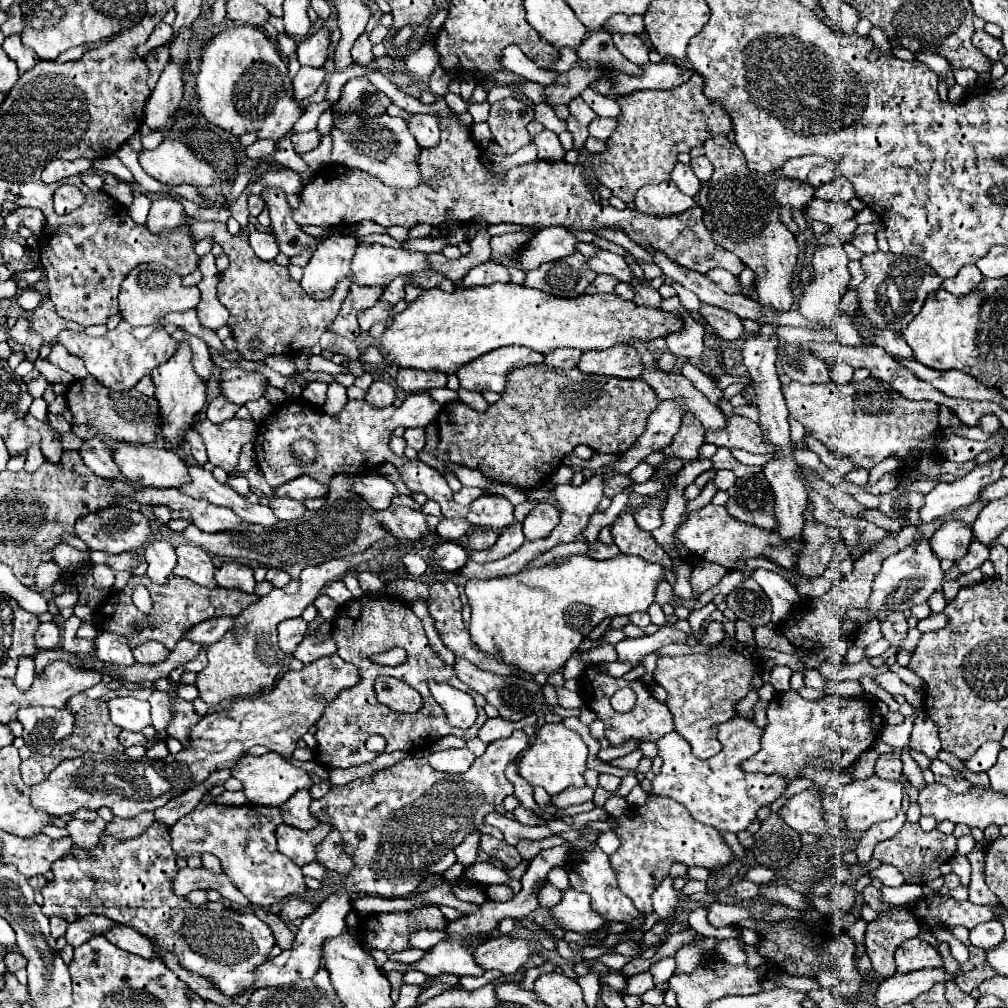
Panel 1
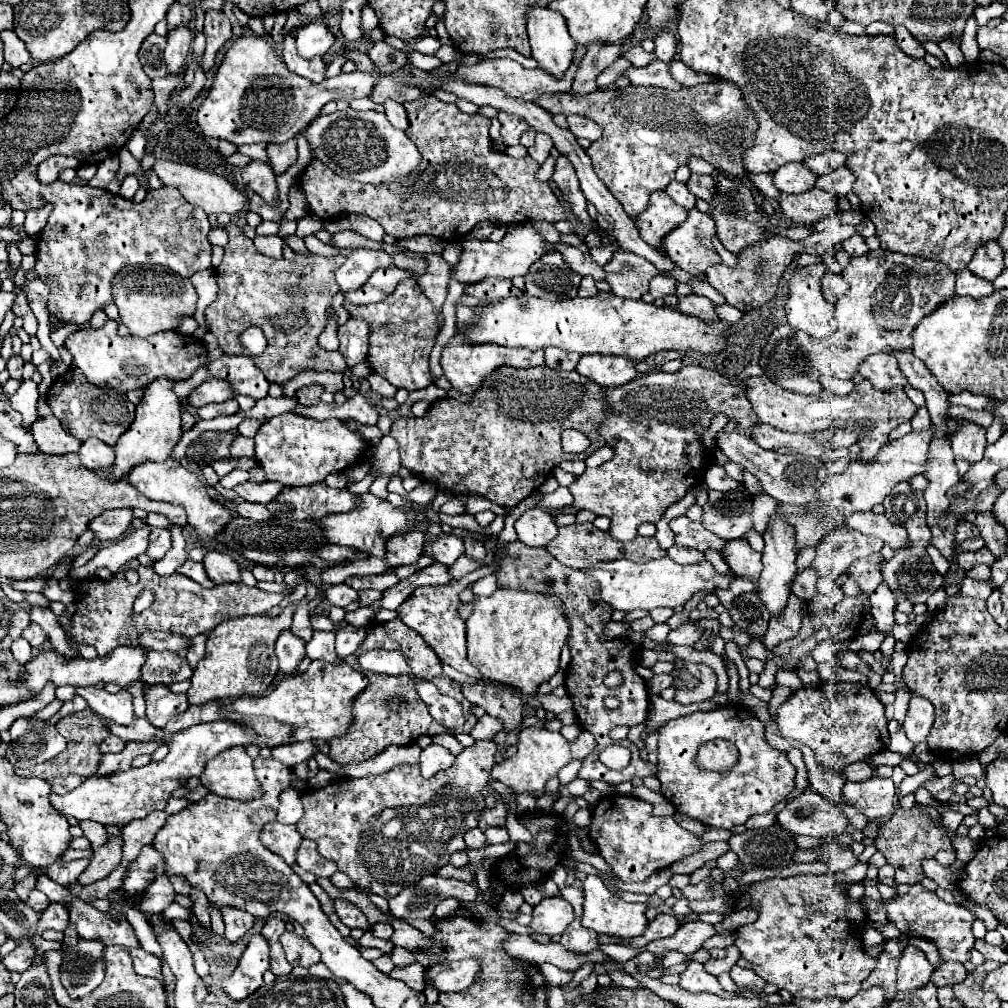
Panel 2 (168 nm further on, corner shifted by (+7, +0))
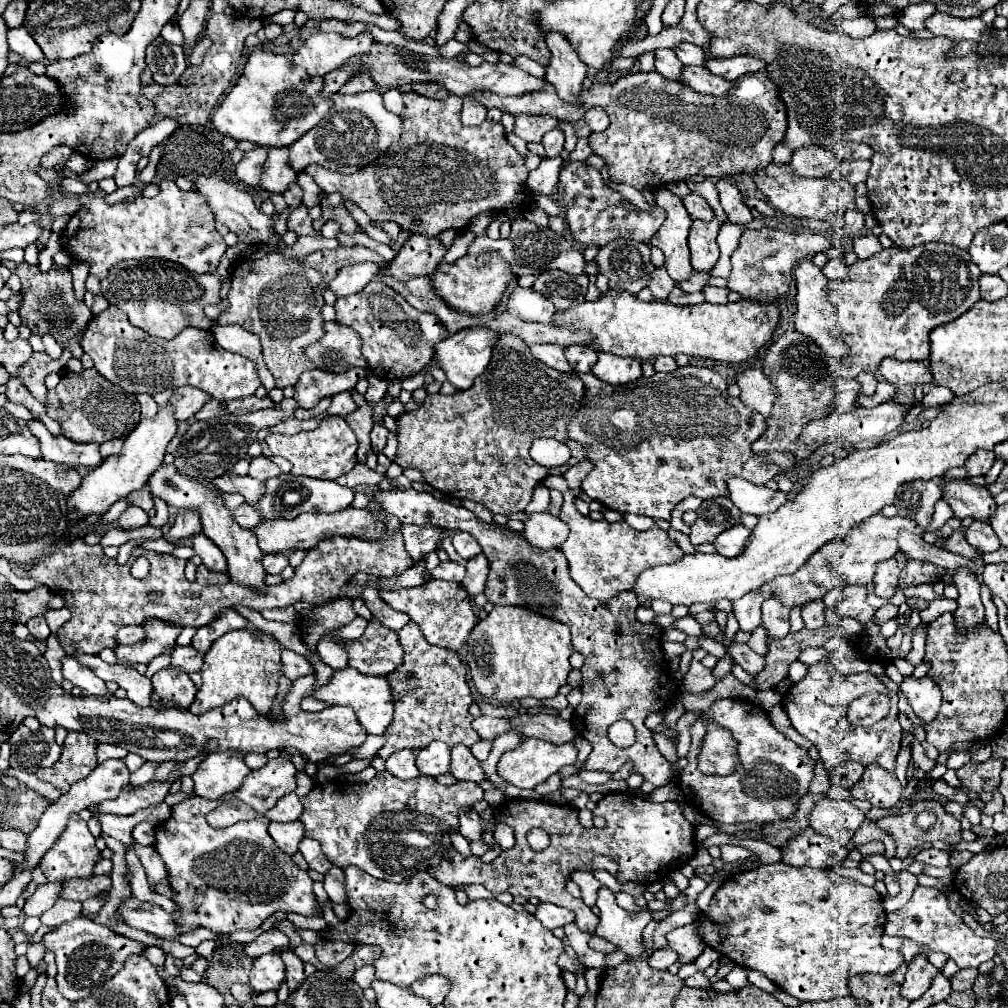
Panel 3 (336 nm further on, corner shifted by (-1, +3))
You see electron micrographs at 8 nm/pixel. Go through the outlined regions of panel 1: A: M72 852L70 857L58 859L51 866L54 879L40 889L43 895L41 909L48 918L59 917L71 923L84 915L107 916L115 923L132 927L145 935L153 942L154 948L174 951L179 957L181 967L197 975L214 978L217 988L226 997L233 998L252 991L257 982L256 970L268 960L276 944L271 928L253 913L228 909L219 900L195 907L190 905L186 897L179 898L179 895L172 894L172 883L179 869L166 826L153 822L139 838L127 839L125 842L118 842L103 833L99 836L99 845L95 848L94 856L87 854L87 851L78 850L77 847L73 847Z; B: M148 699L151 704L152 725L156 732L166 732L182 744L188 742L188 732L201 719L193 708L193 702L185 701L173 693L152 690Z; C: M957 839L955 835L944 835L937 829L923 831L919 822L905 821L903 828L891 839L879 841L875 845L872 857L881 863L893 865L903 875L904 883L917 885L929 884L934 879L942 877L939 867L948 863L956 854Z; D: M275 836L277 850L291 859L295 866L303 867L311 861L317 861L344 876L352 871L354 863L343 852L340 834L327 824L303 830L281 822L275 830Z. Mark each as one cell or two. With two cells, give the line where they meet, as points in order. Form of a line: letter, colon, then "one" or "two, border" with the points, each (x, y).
A: one
B: two, border (173, 695), (169, 702), (171, 718), (165, 725), (166, 731)
C: one
D: two, border (332, 830), (314, 848), (315, 860)

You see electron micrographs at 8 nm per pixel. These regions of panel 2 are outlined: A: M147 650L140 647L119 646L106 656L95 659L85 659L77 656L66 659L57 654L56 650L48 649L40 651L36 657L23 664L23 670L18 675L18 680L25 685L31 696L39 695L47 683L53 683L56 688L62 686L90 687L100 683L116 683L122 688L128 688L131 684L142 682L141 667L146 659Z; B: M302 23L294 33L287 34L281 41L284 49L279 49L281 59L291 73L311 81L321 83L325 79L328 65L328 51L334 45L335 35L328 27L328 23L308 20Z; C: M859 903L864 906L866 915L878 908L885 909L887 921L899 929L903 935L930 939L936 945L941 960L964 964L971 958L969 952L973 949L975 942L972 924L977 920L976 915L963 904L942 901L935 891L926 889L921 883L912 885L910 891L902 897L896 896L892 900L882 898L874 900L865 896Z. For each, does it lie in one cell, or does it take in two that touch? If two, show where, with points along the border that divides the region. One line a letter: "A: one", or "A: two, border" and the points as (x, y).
A: one
B: two, border (294, 33), (294, 46), (300, 56), (307, 59), (314, 57), (325, 58)
C: one

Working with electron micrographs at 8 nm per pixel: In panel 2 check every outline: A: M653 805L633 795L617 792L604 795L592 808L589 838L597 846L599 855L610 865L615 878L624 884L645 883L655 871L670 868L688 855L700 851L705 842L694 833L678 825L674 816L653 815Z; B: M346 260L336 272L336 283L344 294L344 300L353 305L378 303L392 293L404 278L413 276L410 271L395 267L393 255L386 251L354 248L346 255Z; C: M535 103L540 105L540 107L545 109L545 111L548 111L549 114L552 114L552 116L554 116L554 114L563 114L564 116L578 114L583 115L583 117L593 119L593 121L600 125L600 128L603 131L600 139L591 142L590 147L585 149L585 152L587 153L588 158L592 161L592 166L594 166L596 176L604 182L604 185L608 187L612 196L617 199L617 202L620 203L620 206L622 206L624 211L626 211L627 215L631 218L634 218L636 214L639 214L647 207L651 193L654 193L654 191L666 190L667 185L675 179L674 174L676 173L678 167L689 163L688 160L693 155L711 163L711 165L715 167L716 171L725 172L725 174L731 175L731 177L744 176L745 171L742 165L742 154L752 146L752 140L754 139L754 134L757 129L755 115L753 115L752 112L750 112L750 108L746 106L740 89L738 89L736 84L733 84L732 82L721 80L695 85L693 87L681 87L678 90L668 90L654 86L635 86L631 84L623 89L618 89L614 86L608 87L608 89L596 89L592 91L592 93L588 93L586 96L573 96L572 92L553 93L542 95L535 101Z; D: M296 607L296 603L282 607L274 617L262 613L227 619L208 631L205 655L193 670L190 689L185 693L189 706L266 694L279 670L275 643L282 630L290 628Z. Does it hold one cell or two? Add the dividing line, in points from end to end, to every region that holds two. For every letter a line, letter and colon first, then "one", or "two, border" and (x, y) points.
A: one
B: two, border (394, 267), (387, 266), (377, 269), (362, 286), (343, 293)
C: one
D: one

